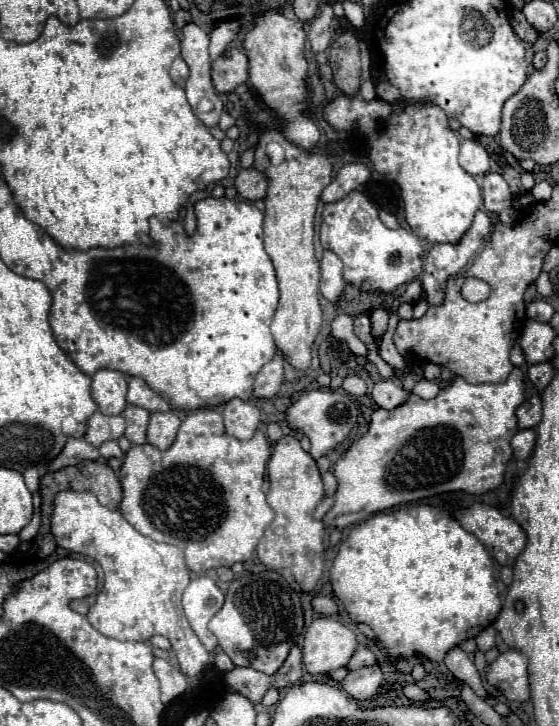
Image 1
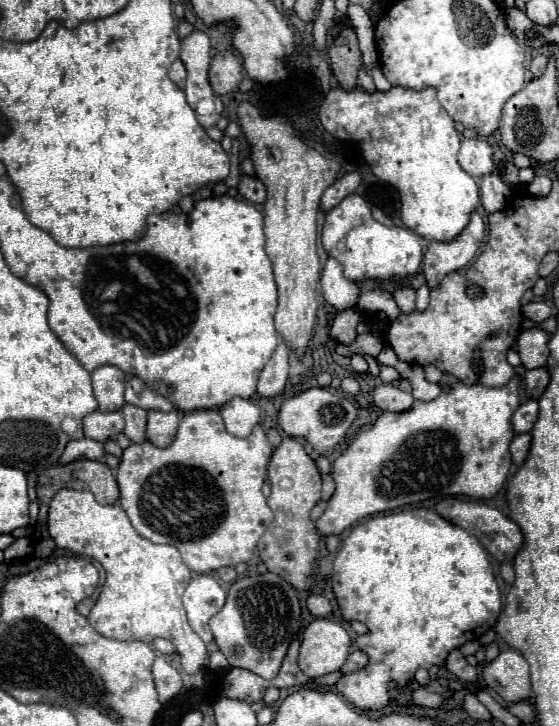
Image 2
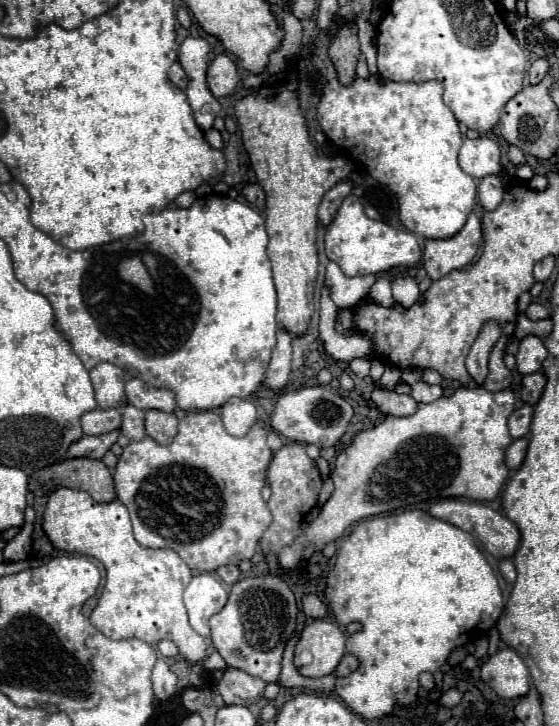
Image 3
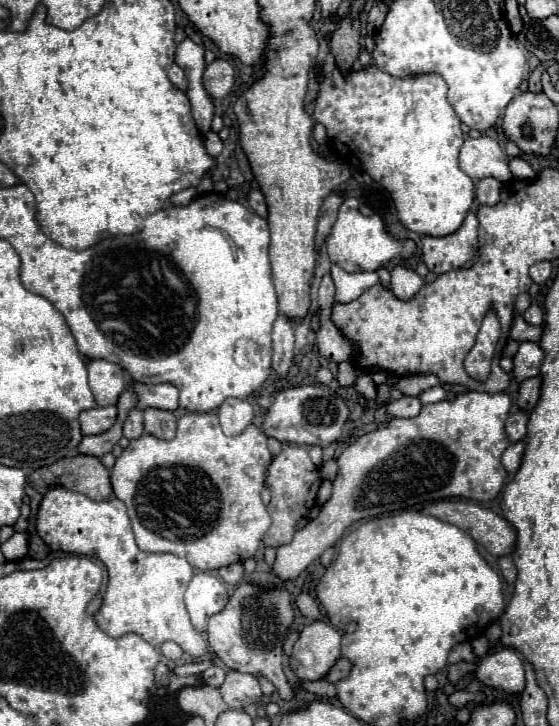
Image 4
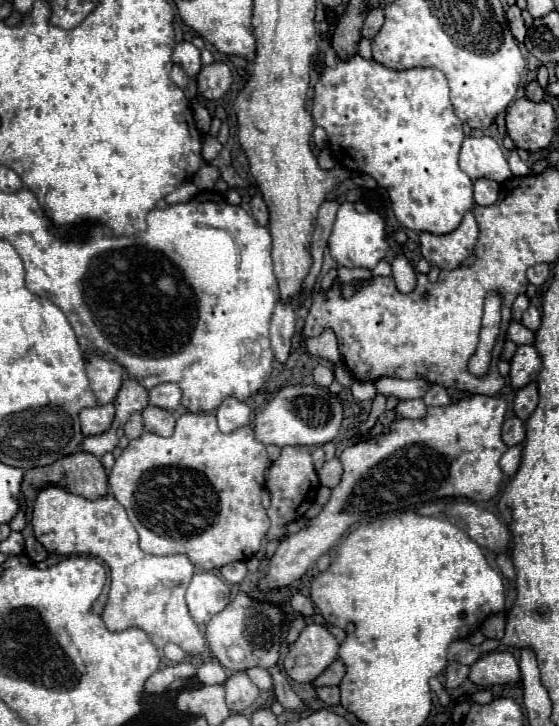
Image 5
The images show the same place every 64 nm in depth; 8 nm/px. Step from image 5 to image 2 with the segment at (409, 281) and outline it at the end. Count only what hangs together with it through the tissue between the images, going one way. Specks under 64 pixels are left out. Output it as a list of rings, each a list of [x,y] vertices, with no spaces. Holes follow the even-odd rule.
[[[402,284],[394,290],[394,300],[402,312],[412,312],[414,300],[416,300],[416,290],[410,284]]]

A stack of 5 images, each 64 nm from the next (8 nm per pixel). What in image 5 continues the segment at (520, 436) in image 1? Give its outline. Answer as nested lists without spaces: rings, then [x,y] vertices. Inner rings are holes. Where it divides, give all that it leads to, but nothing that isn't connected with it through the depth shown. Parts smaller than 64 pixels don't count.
[[[516,444],[516,446],[510,446],[504,456],[500,458],[500,468],[506,476],[514,476],[518,466],[520,466],[520,458],[522,458],[522,446]]]

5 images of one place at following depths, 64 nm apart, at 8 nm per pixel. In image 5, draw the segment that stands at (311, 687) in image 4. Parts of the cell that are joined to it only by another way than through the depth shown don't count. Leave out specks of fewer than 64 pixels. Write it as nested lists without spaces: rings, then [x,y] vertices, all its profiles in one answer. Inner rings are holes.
[[[328,686],[328,688],[316,688],[316,694],[322,702],[328,706],[338,706],[340,704],[340,688],[338,686]]]

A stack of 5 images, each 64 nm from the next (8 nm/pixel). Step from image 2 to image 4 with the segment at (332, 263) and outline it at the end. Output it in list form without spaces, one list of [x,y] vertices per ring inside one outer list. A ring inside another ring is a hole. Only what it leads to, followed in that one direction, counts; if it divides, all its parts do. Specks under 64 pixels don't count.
[[[338,264],[332,266],[332,280],[336,284],[336,300],[338,302],[352,302],[356,300],[362,292],[372,288],[378,282],[376,272],[346,272]]]

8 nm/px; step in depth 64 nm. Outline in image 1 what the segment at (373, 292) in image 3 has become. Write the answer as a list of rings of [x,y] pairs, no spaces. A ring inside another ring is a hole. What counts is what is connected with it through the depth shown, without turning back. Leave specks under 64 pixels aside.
[[[388,310],[388,312],[390,312],[390,326],[388,326],[386,334],[384,334],[382,340],[380,340],[380,348],[378,348],[380,358],[382,358],[384,362],[388,362],[392,368],[396,368],[396,370],[400,370],[400,372],[404,372],[404,374],[410,374],[410,372],[412,372],[412,364],[408,364],[408,362],[402,358],[402,354],[396,350],[396,346],[394,346],[394,342],[392,342],[392,334],[394,334],[396,324],[398,324],[400,318],[398,318],[396,312],[392,312],[392,310]],[[420,378],[420,380],[416,382],[416,386],[412,388],[412,394],[420,396],[420,398],[424,398],[424,400],[434,398],[438,392],[440,392],[438,384],[436,384],[436,382],[430,382],[430,380],[426,380],[426,378]]]

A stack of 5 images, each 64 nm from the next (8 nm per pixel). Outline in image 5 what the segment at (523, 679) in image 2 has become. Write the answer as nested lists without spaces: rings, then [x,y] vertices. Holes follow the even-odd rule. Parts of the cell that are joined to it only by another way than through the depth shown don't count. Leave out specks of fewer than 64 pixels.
[[[490,652],[470,666],[468,678],[480,686],[514,684],[520,678],[520,668],[510,652]]]

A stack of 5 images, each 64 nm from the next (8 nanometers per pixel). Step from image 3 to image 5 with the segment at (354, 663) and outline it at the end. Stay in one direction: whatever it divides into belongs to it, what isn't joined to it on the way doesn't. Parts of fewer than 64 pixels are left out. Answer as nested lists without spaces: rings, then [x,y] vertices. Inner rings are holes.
[[[334,660],[314,682],[312,682],[312,686],[314,688],[320,688],[320,686],[338,686],[340,682],[342,682],[342,678],[344,678],[344,664],[342,664],[342,660]]]

